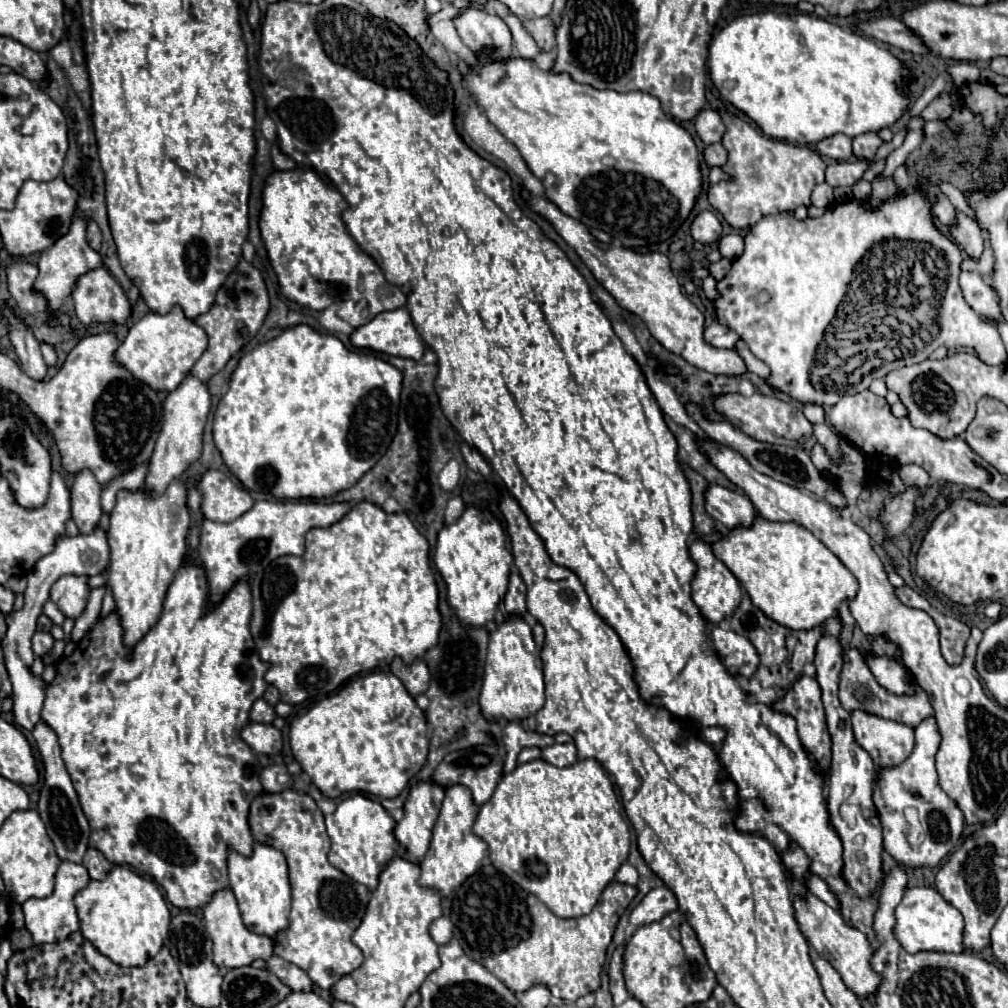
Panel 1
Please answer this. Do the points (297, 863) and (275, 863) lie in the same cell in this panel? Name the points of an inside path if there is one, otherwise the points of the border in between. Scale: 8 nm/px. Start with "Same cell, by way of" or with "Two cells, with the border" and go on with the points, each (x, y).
Two cells, with the border (255, 843), (274, 847), (275, 850), (281, 851), (286, 858), (287, 874), (291, 887), (289, 918)

